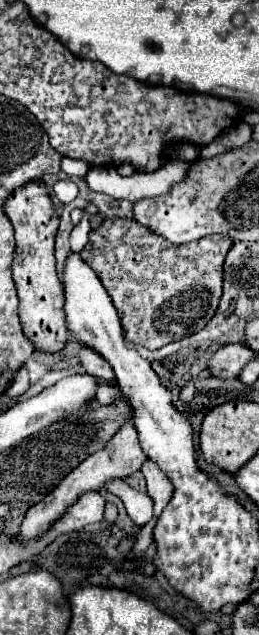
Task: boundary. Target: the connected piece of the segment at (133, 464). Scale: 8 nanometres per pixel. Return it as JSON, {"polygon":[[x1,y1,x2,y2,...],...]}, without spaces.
{"polygon":[[133,423,121,425,121,429,109,439,109,445,105,445,105,449,101,449,101,453,93,453,93,457,87,457,81,465,77,465,77,469,73,469,73,473,69,473,69,477,65,477,61,481,61,485,57,485,55,491,51,491,41,503,37,503,33,509,29,509,17,537,25,539,25,541,31,539,31,537,37,537,37,533,47,531,49,525,57,517,61,517,65,513,65,509,69,505,73,505,81,493,85,493,85,491,101,491,107,481,117,479,117,477,119,479,129,477,131,473,139,471,145,461,147,461,147,457,141,451,139,441,137,441,137,429,133,427]]}

